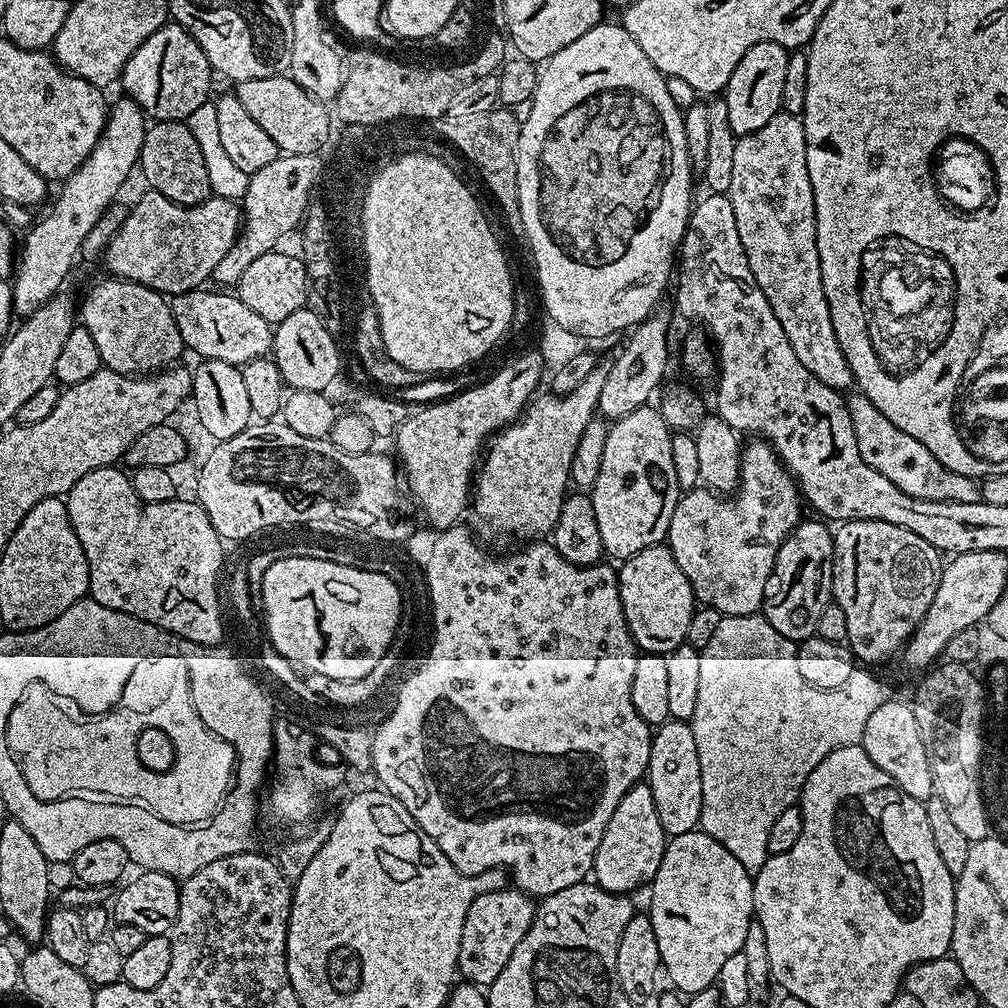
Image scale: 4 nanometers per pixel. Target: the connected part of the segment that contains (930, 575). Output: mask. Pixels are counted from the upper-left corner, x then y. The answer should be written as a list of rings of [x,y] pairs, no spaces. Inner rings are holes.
[[[873,520],[841,523],[835,529],[832,545],[832,595],[834,602],[842,606],[846,614],[846,643],[857,661],[876,666],[872,664],[880,664],[903,649],[912,633],[919,628],[926,610],[930,610],[930,602],[934,602],[940,581],[942,554],[934,546],[930,546],[930,542],[925,542],[918,538],[918,534],[902,526],[890,526],[890,522]]]

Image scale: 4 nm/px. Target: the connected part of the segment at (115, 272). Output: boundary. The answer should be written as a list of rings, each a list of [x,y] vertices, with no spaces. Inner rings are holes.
[[[151,190],[145,191],[145,196],[137,202],[136,205],[132,204],[128,209],[128,217],[122,222],[122,226],[114,234],[107,249],[105,249],[102,257],[102,264],[109,268],[111,275],[121,280],[128,280],[131,283],[140,283],[142,286],[150,287],[156,292],[163,293],[165,297],[171,298],[180,295],[186,291],[194,291],[201,286],[209,283],[210,277],[213,275],[215,267],[218,262],[225,257],[226,252],[233,246],[238,233],[241,230],[242,209],[241,205],[234,200],[227,200],[224,197],[209,195],[207,200],[202,201],[200,204],[175,204],[170,198],[166,198],[162,194],[153,192]]]

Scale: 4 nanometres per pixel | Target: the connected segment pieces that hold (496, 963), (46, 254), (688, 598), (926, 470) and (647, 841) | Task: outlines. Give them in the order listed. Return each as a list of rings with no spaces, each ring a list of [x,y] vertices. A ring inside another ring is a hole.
[[[515,886],[502,890],[487,892],[476,896],[470,902],[470,910],[464,912],[462,922],[462,942],[458,946],[459,975],[467,983],[487,986],[502,974],[502,966],[510,962],[510,954],[514,954],[514,946],[526,938],[526,930],[530,930],[532,919],[536,917],[537,901],[527,892]]]
[[[121,98],[108,109],[108,120],[104,124],[98,142],[84,162],[59,185],[56,205],[52,216],[44,216],[33,223],[24,233],[24,249],[18,252],[18,263],[14,268],[12,293],[14,306],[21,317],[26,317],[38,306],[42,306],[51,296],[57,295],[64,279],[78,264],[80,247],[86,234],[109,206],[117,199],[120,187],[128,180],[128,175],[137,171],[140,151],[146,131],[144,111],[127,98]],[[145,123],[145,124],[144,124]]]
[[[661,542],[654,546],[646,546],[646,550],[638,550],[638,554],[634,554],[619,565],[618,575],[624,617],[628,623],[632,640],[641,653],[667,654],[687,641],[690,618],[698,601],[692,594],[692,587],[686,574],[682,574],[682,566],[678,566],[678,562],[674,562],[674,554],[668,549],[667,543]]]
[[[852,390],[847,393],[848,413],[850,422],[854,422],[854,438],[858,438],[858,454],[878,474],[890,478],[902,494],[910,494],[910,498],[924,498],[938,502],[978,502],[980,499],[980,484],[968,476],[959,476],[942,466],[918,438],[910,438],[906,430],[898,430],[870,398],[866,398],[860,391]]]
[[[647,783],[635,784],[618,802],[606,830],[602,834],[602,842],[598,842],[596,861],[592,864],[595,883],[608,892],[621,894],[635,893],[635,888],[651,885],[658,874],[658,866],[662,862],[666,833],[660,824],[658,810],[654,806],[654,794]]]

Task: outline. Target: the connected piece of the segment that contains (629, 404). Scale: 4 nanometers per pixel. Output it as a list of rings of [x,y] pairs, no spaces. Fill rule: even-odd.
[[[657,310],[637,324],[629,333],[624,350],[613,364],[609,365],[605,385],[599,394],[597,411],[608,420],[617,420],[643,408],[649,403],[650,396],[663,385],[663,378],[668,366],[668,334],[670,324],[663,310]]]

